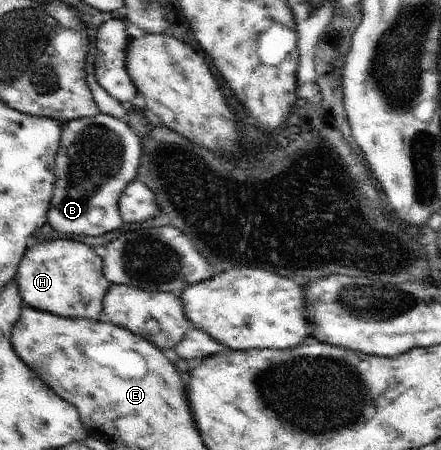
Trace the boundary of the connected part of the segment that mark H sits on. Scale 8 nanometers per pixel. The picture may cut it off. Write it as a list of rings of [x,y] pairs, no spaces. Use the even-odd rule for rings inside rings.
[[[71,239],[31,243],[17,269],[17,286],[28,307],[63,318],[103,319],[103,298],[111,283],[103,272],[101,251]]]

